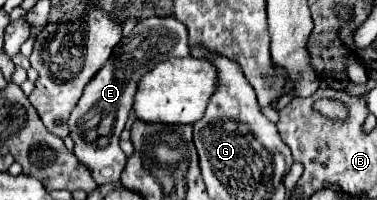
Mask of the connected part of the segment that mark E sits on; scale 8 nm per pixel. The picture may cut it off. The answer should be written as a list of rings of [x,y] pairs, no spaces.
[[[152,16],[136,24],[126,38],[114,48],[106,66],[94,76],[94,80],[84,88],[84,94],[68,118],[70,136],[74,140],[74,154],[82,164],[92,170],[98,184],[120,180],[122,168],[126,166],[126,154],[120,148],[120,134],[128,120],[134,104],[134,92],[138,90],[138,80],[150,72],[158,62],[166,62],[170,56],[184,58],[190,54],[186,40],[186,26],[176,18]]]

